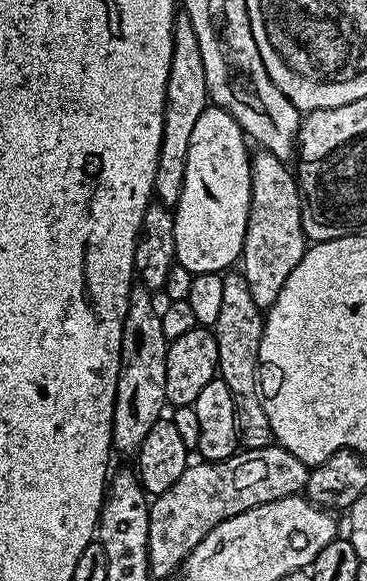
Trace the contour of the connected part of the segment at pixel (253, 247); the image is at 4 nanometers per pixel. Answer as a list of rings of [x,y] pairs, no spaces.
[[[256,149],[251,157],[249,220],[246,221],[241,272],[249,285],[253,302],[260,309],[266,310],[276,302],[285,280],[300,263],[306,247],[296,175],[279,157],[268,150]]]

